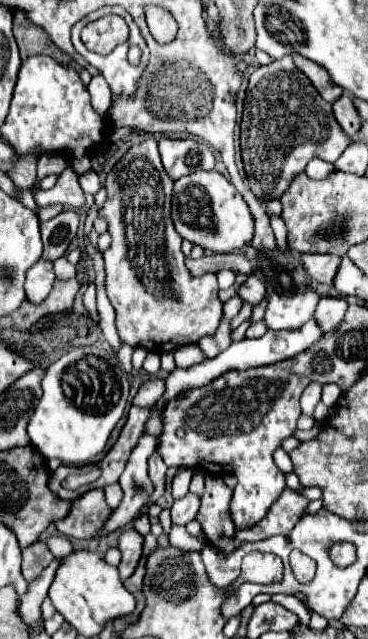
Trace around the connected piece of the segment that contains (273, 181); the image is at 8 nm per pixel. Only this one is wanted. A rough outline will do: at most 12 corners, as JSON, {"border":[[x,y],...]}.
{"border":[[291,56],[251,74],[241,156],[279,198],[351,138]]}

